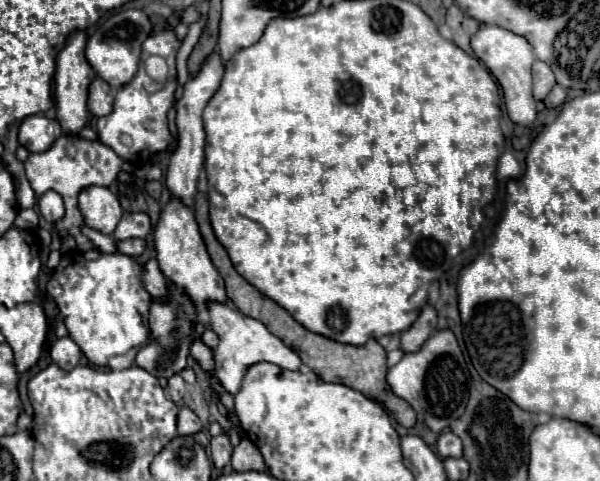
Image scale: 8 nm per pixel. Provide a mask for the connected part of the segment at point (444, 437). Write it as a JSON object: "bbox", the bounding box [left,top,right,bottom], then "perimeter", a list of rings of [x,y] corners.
{"bbox":[437,431,463,459],"perimeter":[[[443,431],[439,435],[439,441],[437,441],[437,451],[439,455],[445,459],[445,457],[461,457],[463,455],[463,447],[461,447],[461,439],[451,433],[451,431]]]}

